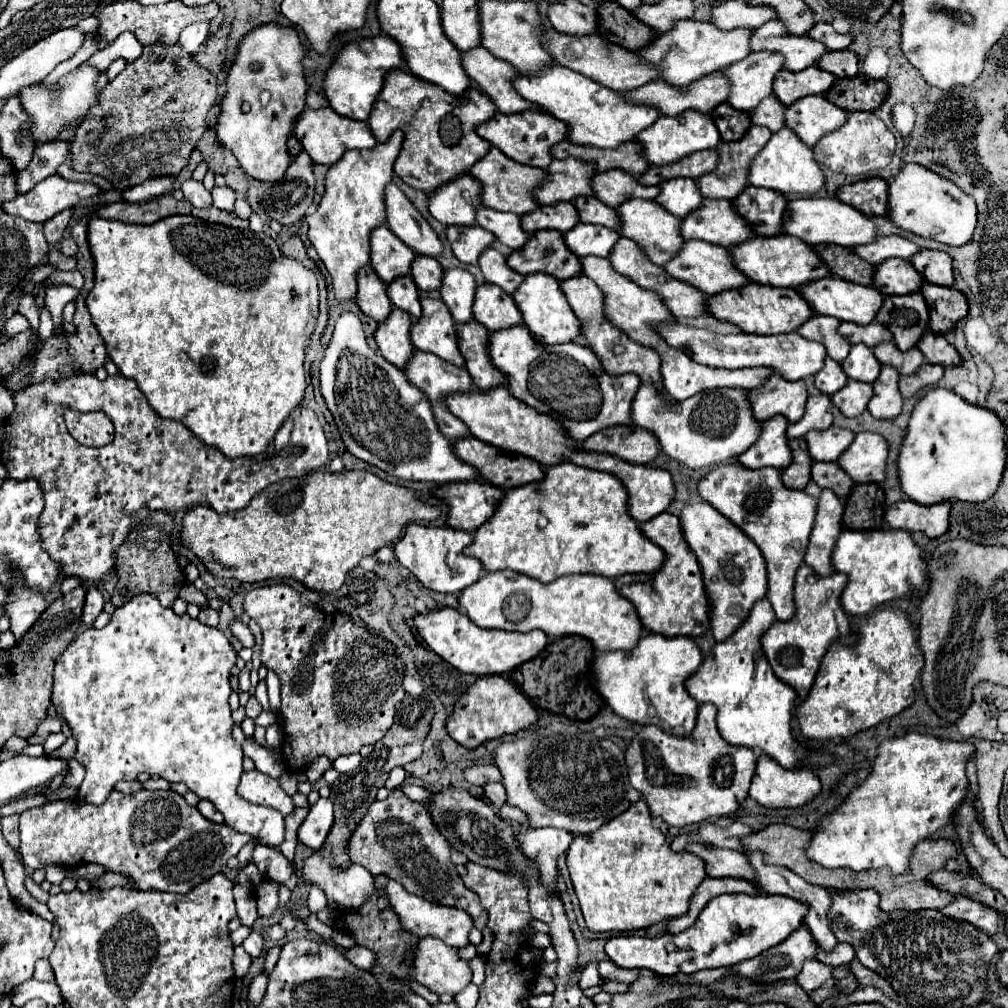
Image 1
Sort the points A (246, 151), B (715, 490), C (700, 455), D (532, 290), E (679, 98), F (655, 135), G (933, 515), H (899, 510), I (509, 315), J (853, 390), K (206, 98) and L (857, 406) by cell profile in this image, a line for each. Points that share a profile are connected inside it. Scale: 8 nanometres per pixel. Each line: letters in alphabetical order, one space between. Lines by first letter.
A
B
C
D
E
F
G H
I
J L
K

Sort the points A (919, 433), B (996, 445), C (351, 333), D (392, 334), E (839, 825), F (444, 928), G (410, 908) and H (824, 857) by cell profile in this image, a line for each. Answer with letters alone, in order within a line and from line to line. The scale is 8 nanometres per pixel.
A B
C
D
E H
F G

